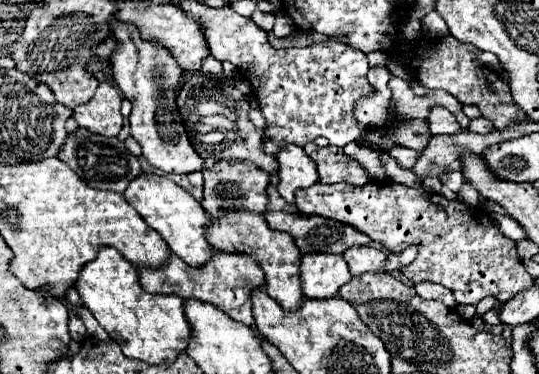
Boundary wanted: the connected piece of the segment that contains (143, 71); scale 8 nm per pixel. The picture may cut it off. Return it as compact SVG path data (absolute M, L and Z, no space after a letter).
M113 18L110 20L110 30L122 44L120 52L116 50L116 54L110 56L112 78L118 84L120 92L132 102L132 114L128 120L132 128L132 138L138 140L138 144L142 146L142 156L166 174L190 174L204 170L204 158L200 158L192 148L176 108L176 90L180 88L180 78L184 70L168 54L168 50L144 42L133 24Z

